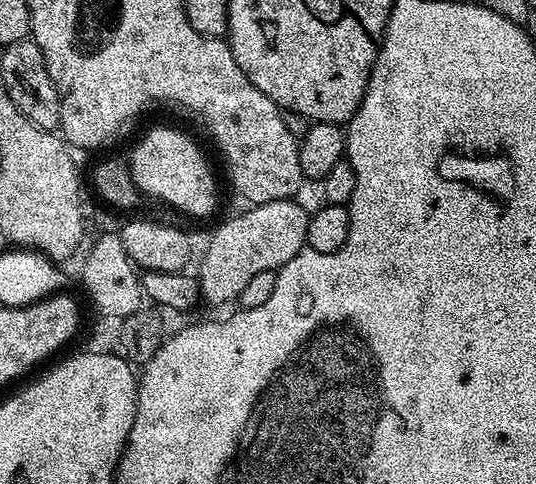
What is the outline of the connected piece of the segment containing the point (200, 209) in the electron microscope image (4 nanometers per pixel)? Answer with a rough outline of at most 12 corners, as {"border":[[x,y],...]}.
{"border":[[152,128],[130,155],[145,197],[208,216],[216,180],[176,128]]}

